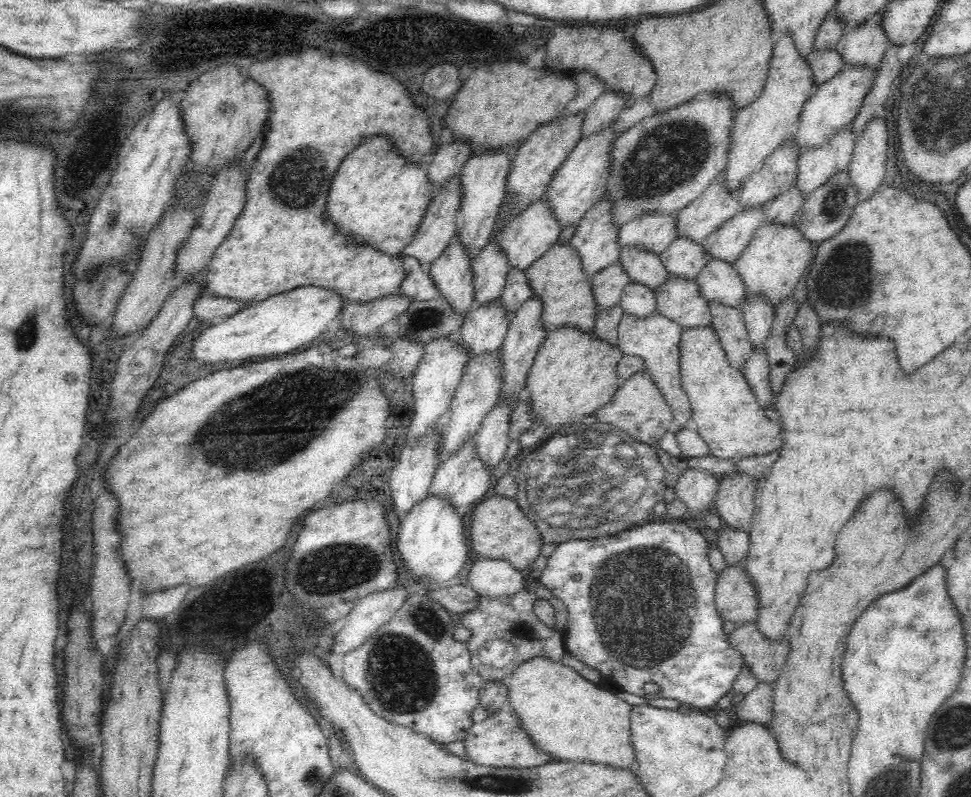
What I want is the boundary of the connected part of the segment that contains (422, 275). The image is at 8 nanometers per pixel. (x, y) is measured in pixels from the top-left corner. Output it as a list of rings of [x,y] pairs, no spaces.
[[[404,255],[401,259],[404,278],[398,293],[406,295],[414,301],[427,301],[440,295],[436,283],[432,281],[427,269],[420,264],[418,259],[410,255]]]

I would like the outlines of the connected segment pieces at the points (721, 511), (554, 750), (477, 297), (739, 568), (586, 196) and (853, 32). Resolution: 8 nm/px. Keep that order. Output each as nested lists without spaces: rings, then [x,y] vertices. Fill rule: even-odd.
[[[730,471],[720,479],[712,511],[722,520],[722,525],[737,530],[750,530],[755,511],[754,494],[759,478],[740,471]]]
[[[536,656],[516,667],[510,675],[508,701],[514,713],[522,719],[524,731],[544,753],[552,755],[552,761],[600,762],[606,765],[635,768],[634,745],[630,739],[630,710],[632,705],[618,698],[612,690],[584,679],[574,668],[550,658]]]
[[[496,221],[488,242],[471,260],[474,273],[474,306],[489,303],[502,294],[510,265],[508,265],[508,255],[498,245],[496,236],[504,227],[500,221]]]
[[[740,561],[735,565],[725,567],[719,573],[719,578],[715,589],[715,603],[722,622],[730,620],[739,624],[754,621],[758,616],[758,590],[755,586],[755,581],[746,573],[744,561]]]
[[[614,120],[607,127],[589,134],[580,139],[580,142],[574,146],[570,156],[564,158],[562,166],[556,170],[555,178],[549,183],[546,192],[542,194],[542,199],[546,199],[552,207],[554,217],[558,223],[569,226],[577,223],[592,208],[604,194],[609,182],[610,170],[612,170],[612,144],[617,139],[618,122]]]
[[[882,7],[873,17],[844,31],[835,50],[845,60],[845,65],[876,68],[881,64],[882,56],[890,46],[886,31],[882,27],[884,12],[886,8]]]

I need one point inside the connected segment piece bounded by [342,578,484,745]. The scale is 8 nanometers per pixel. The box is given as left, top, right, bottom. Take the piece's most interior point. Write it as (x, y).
(412, 672)

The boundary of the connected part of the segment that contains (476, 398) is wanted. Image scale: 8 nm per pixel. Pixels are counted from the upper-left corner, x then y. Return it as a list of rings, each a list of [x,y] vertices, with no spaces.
[[[501,346],[494,353],[481,353],[473,359],[470,359],[465,366],[465,373],[461,376],[461,381],[454,392],[454,398],[451,400],[449,406],[450,412],[443,421],[440,433],[442,433],[442,446],[440,446],[440,453],[442,458],[440,462],[447,456],[450,456],[460,445],[470,437],[474,436],[481,426],[481,420],[488,414],[488,411],[497,403],[498,393],[500,393],[502,386],[502,372],[501,372],[502,352]]]

